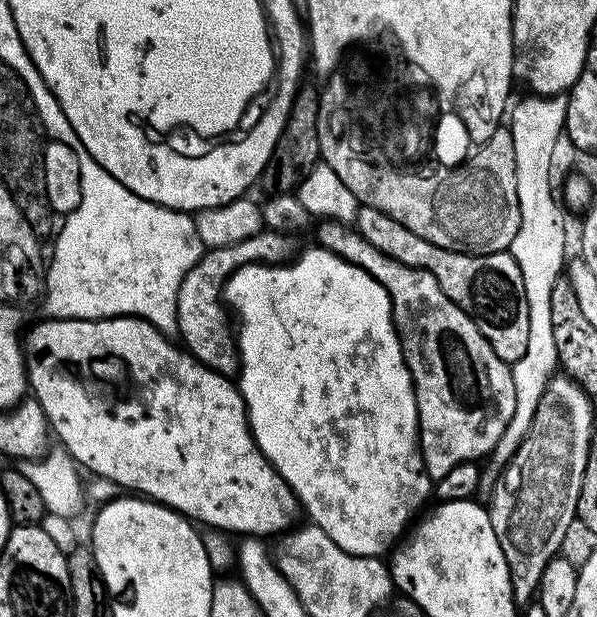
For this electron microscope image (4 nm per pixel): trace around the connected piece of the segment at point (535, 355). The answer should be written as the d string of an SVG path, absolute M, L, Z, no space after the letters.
M558 93L555 96L536 96L532 99L532 102L516 102L511 107L508 118L516 155L516 194L520 202L520 230L516 230L516 238L512 238L508 251L514 257L516 266L520 266L520 278L524 278L524 294L528 294L528 350L524 350L524 358L520 358L510 369L512 386L516 386L518 418L520 414L528 416L528 412L533 416L536 414L540 398L546 392L546 384L559 367L550 299L552 288L563 275L564 265L568 260L566 216L562 213L563 205L551 186L549 163L557 139L564 134L569 97L565 93Z

